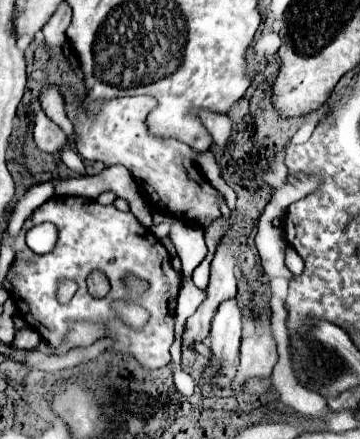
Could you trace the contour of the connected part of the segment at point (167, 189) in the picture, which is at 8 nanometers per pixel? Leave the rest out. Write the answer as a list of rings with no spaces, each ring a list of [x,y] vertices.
[[[69,95],[67,97],[67,115],[75,127],[75,143],[77,143],[77,153],[83,157],[83,159],[89,159],[89,161],[101,161],[105,163],[107,167],[109,165],[115,165],[115,163],[121,163],[125,165],[131,175],[139,181],[139,185],[143,187],[145,195],[149,197],[151,205],[155,205],[155,209],[163,211],[163,213],[169,213],[177,219],[193,219],[197,221],[199,225],[207,227],[215,217],[219,217],[219,203],[217,203],[217,197],[215,197],[215,187],[211,187],[211,183],[201,175],[199,167],[195,165],[195,151],[181,143],[181,141],[175,141],[175,139],[155,139],[151,137],[151,133],[147,131],[147,125],[145,125],[145,119],[147,119],[147,113],[157,105],[155,99],[151,99],[149,95],[139,95],[139,97],[119,97],[119,99],[113,99],[113,101],[105,101],[105,103],[97,103],[95,109],[97,109],[97,115],[95,117],[89,117],[85,113],[85,109],[81,105],[75,105],[73,103],[73,97]]]

